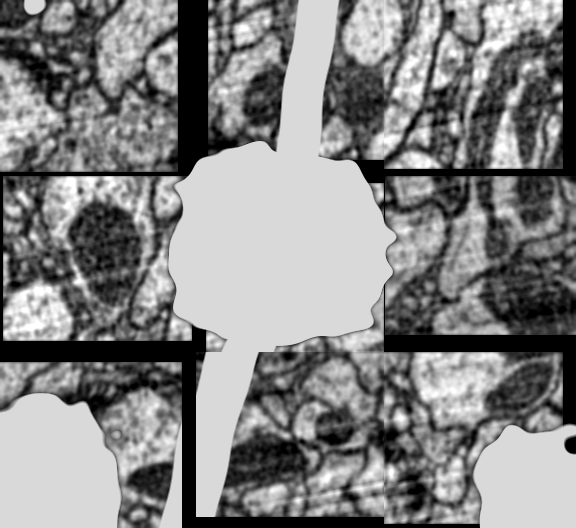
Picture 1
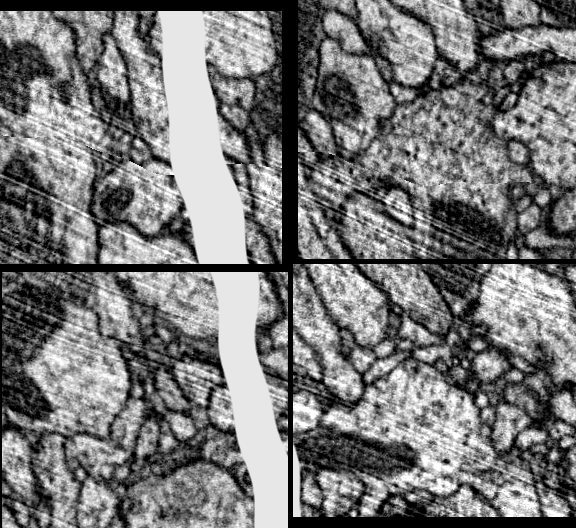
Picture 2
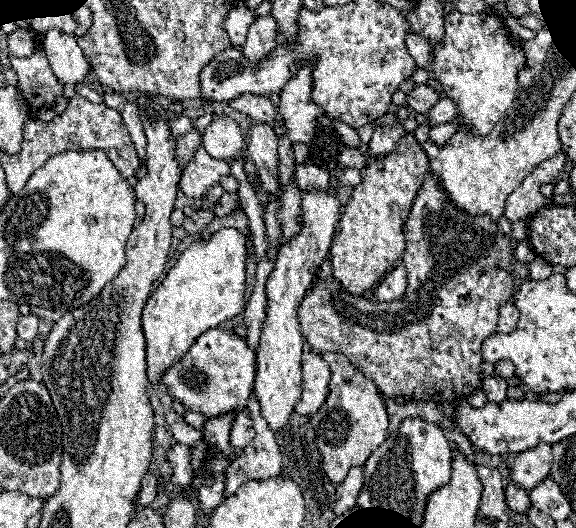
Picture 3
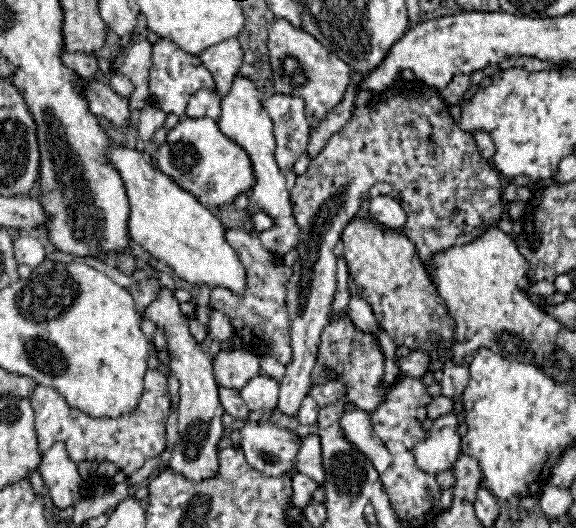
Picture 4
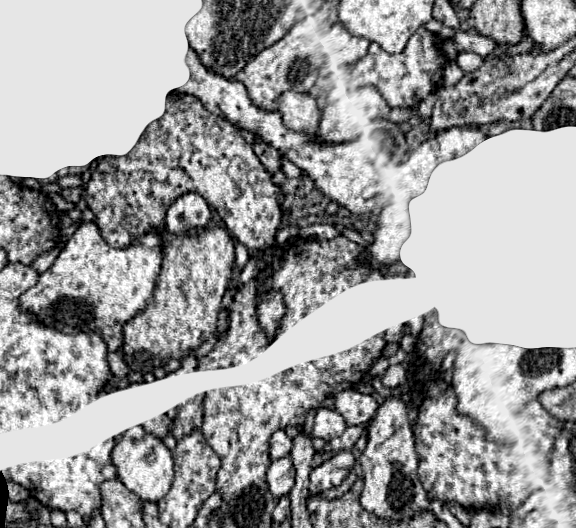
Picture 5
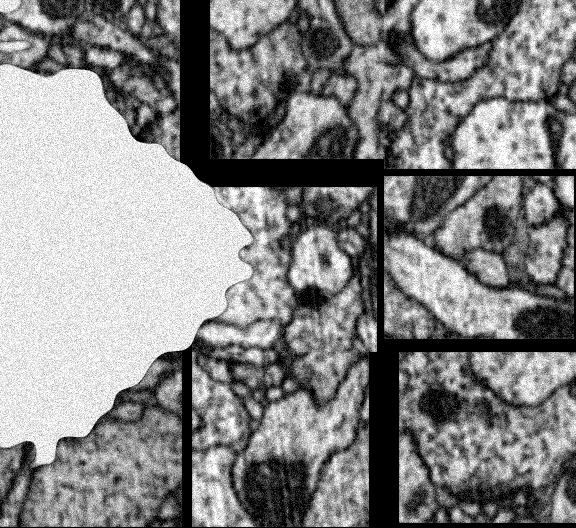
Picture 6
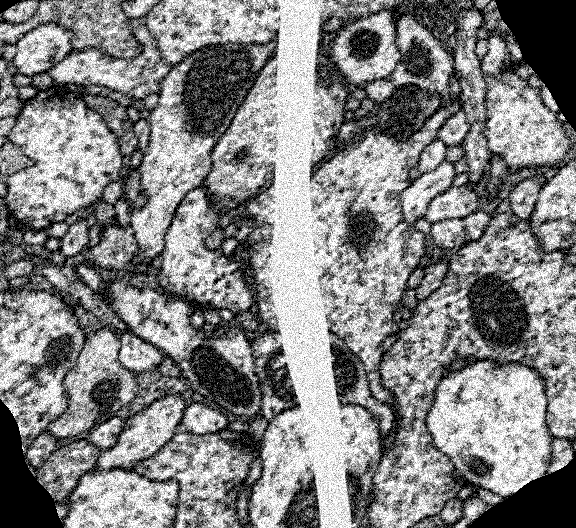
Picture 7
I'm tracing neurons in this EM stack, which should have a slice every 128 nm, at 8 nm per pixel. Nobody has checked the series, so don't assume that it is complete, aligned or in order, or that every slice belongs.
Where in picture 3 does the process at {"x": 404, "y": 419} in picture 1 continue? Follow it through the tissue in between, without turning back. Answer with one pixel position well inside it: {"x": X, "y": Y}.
{"x": 131, "y": 119}

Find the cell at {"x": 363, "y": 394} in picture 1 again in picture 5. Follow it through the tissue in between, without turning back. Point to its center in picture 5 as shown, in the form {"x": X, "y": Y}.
{"x": 329, "y": 425}

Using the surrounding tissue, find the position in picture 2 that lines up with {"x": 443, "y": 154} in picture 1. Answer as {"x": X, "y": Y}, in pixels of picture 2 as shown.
{"x": 101, "y": 171}

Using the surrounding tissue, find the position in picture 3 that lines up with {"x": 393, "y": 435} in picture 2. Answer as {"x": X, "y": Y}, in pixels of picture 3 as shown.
{"x": 330, "y": 59}

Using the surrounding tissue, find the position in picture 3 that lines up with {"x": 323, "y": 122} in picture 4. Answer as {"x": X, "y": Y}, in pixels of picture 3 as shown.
{"x": 349, "y": 383}

